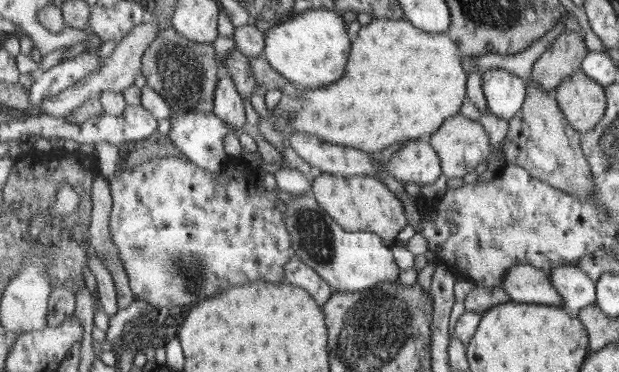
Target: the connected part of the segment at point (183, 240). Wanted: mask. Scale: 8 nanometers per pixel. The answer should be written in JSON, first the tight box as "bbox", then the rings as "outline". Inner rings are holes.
{"bbox":[108,156,296,307],"outline":[[[159,156],[135,168],[124,169],[116,172],[108,179],[112,189],[114,204],[112,207],[110,224],[113,243],[119,248],[121,261],[130,277],[132,290],[136,293],[137,300],[149,301],[151,307],[187,306],[189,303],[199,303],[207,297],[217,295],[223,289],[228,290],[233,286],[251,283],[252,281],[265,280],[275,283],[286,282],[286,265],[296,258],[292,237],[284,222],[284,213],[279,211],[279,197],[276,188],[267,192],[257,182],[256,169],[241,161],[241,157],[228,158],[222,165],[220,173],[211,173],[208,169],[201,168],[186,157]]]}

